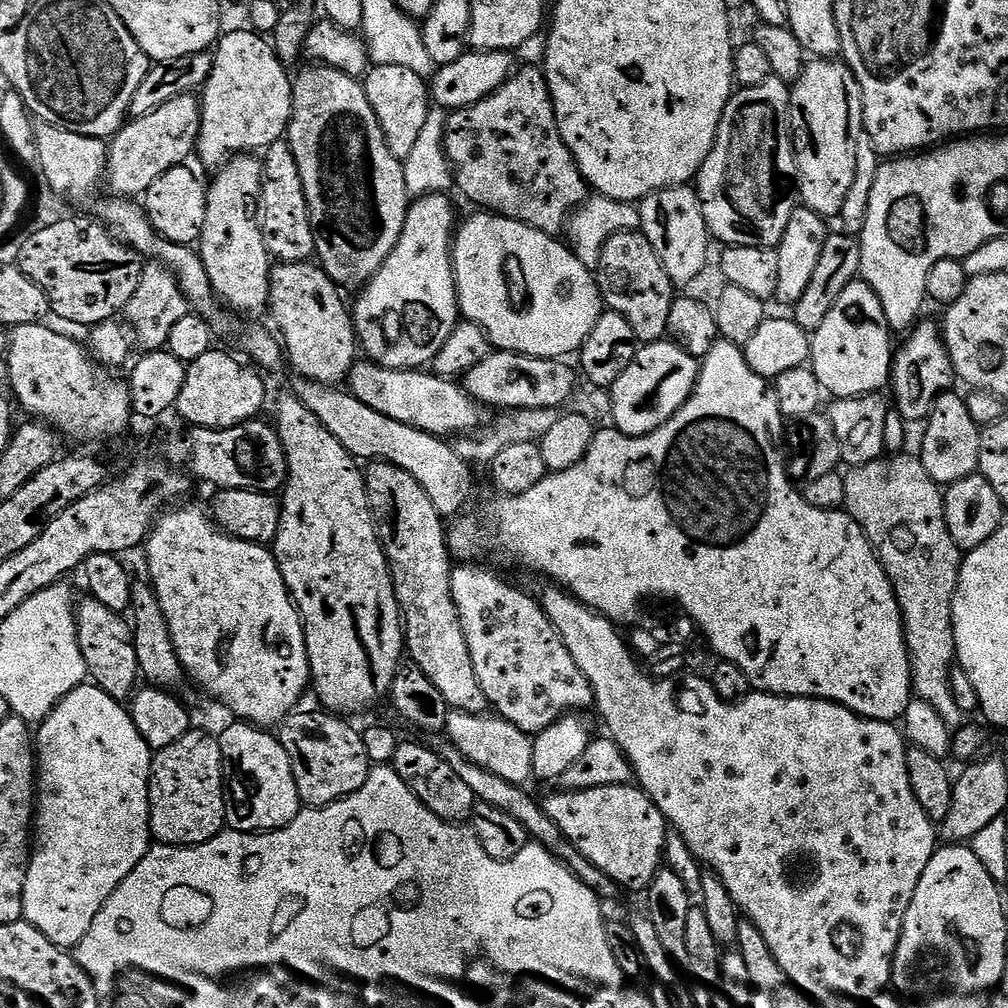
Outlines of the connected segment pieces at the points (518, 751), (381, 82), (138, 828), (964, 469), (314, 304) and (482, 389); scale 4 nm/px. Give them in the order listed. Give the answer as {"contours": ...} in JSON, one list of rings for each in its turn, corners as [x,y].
{"contours":[[[[449,711],[446,739],[458,746],[470,762],[482,766],[482,770],[490,770],[490,774],[498,774],[498,778],[506,778],[506,782],[524,786],[533,779],[533,737],[498,715]]],[[[375,65],[364,73],[362,83],[370,107],[374,114],[378,114],[378,126],[382,126],[382,134],[386,138],[386,146],[390,146],[390,154],[394,154],[394,158],[402,162],[410,158],[411,150],[424,129],[428,113],[434,107],[429,81],[403,66]]],[[[85,682],[79,688],[75,688],[66,698],[62,698],[59,704],[52,709],[48,717],[39,725],[34,736],[34,751],[36,754],[36,766],[38,769],[38,795],[36,797],[36,810],[34,813],[34,843],[28,857],[28,869],[26,870],[26,886],[24,887],[24,914],[23,919],[33,924],[54,946],[65,950],[75,949],[77,944],[86,938],[86,930],[94,926],[94,918],[98,918],[98,910],[106,906],[106,898],[114,894],[114,890],[142,862],[142,858],[148,853],[154,843],[152,827],[150,826],[150,806],[148,805],[148,779],[152,773],[153,749],[138,734],[138,726],[134,726],[131,711],[121,701],[110,698],[91,682]]],[[[956,390],[943,392],[932,403],[923,428],[924,437],[920,440],[918,455],[922,466],[926,466],[926,474],[930,474],[936,484],[947,486],[979,473],[978,449],[982,446],[982,428],[971,417],[967,399],[963,395],[960,397]]],[[[277,263],[273,267],[268,308],[280,327],[287,363],[290,368],[292,364],[293,370],[303,379],[343,385],[358,359],[356,326],[352,323],[351,311],[347,307],[344,309],[344,300],[340,296],[343,296],[341,289],[315,263]]],[[[494,350],[478,366],[463,373],[462,386],[481,406],[489,404],[499,410],[542,410],[543,408],[563,409],[572,391],[576,388],[577,373],[563,359],[527,356],[517,352]]]]}

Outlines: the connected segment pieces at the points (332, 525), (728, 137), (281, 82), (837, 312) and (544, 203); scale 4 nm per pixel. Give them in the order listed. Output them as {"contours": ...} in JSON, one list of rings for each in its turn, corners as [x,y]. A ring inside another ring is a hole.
{"contours":[[[[288,394],[288,396],[282,397],[277,402],[274,427],[277,434],[280,435],[280,441],[288,459],[288,479],[284,481],[282,489],[280,525],[278,526],[278,534],[274,541],[274,555],[278,566],[282,570],[282,578],[286,582],[288,592],[295,600],[296,608],[300,611],[300,620],[304,623],[308,665],[312,671],[310,684],[314,692],[316,688],[317,698],[325,704],[321,705],[329,713],[348,714],[344,712],[364,712],[367,708],[374,707],[383,696],[385,699],[391,693],[396,671],[402,666],[402,657],[406,652],[404,622],[400,619],[398,598],[394,594],[392,571],[388,568],[388,559],[384,553],[384,547],[380,544],[380,539],[376,533],[376,523],[372,520],[372,511],[368,505],[368,491],[364,485],[364,472],[361,469],[356,469],[358,467],[356,457],[351,456],[344,449],[342,442],[338,442],[338,438],[334,438],[334,434],[330,434],[330,430],[326,430],[326,426],[322,426],[322,422],[318,422],[318,418],[314,418],[314,414],[310,414],[310,410],[306,410],[306,406],[294,394]]],[[[771,76],[766,82],[762,82],[762,86],[750,86],[749,88],[740,88],[733,91],[732,96],[728,100],[726,110],[720,119],[718,126],[718,134],[714,146],[710,150],[710,154],[706,158],[706,162],[700,168],[700,174],[694,181],[696,193],[700,195],[702,202],[702,214],[706,218],[706,226],[709,233],[713,237],[716,236],[721,240],[721,245],[731,246],[758,246],[759,248],[779,248],[782,242],[782,234],[786,234],[786,222],[790,222],[790,214],[794,214],[794,210],[798,207],[798,173],[796,170],[796,149],[792,133],[790,131],[790,88],[777,78]]],[[[250,28],[223,33],[217,41],[212,61],[211,76],[201,94],[200,136],[197,157],[212,170],[226,164],[235,155],[266,150],[274,141],[283,139],[292,119],[292,80],[285,65],[277,58],[271,43]]],[[[857,278],[838,294],[838,302],[830,306],[830,314],[822,326],[810,336],[810,367],[833,397],[870,396],[889,383],[894,359],[893,333],[886,322],[878,294],[863,279]]],[[[543,67],[524,68],[519,72],[520,69],[509,76],[497,92],[492,92],[482,102],[469,108],[457,108],[448,116],[444,153],[452,166],[455,187],[480,207],[477,209],[522,222],[548,236],[559,237],[568,215],[583,205],[590,189],[556,125],[556,111]]]]}

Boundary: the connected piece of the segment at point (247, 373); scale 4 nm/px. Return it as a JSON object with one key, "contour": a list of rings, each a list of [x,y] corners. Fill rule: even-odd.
{"contour":[[[213,350],[202,354],[202,358],[188,365],[186,382],[182,382],[182,394],[178,394],[175,406],[175,411],[180,412],[188,426],[233,428],[261,415],[264,399],[268,396],[264,389],[265,377],[255,367],[249,366],[243,359],[240,360],[235,360],[228,352]]]}

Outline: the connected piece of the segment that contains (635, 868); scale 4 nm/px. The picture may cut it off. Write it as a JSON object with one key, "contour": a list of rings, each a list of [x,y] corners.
{"contour":[[[615,784],[581,792],[556,790],[553,796],[543,797],[542,806],[564,837],[621,889],[646,890],[660,873],[670,828],[658,806],[639,786]]]}

